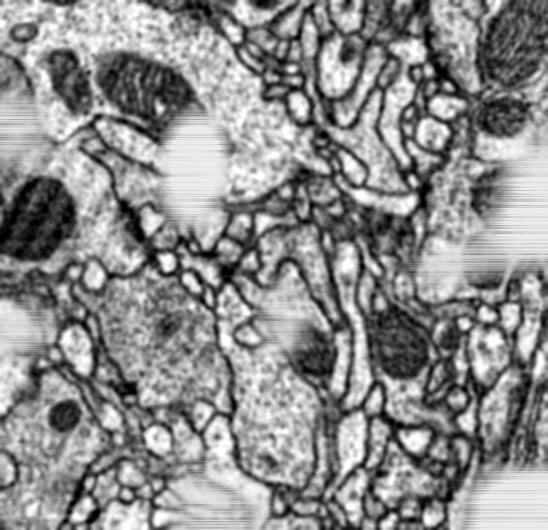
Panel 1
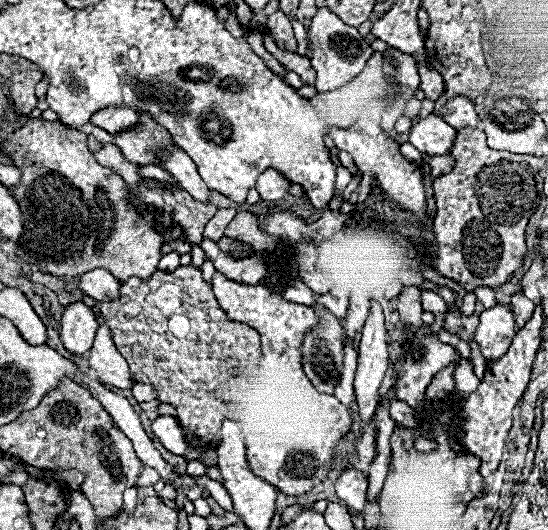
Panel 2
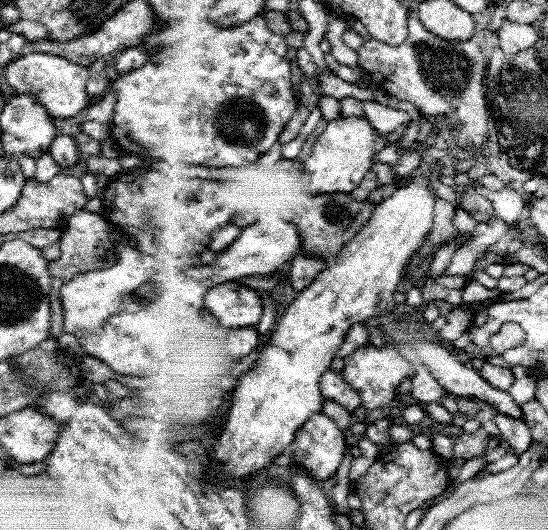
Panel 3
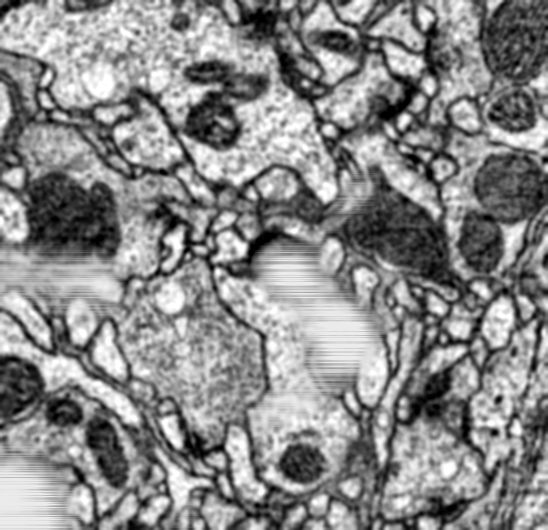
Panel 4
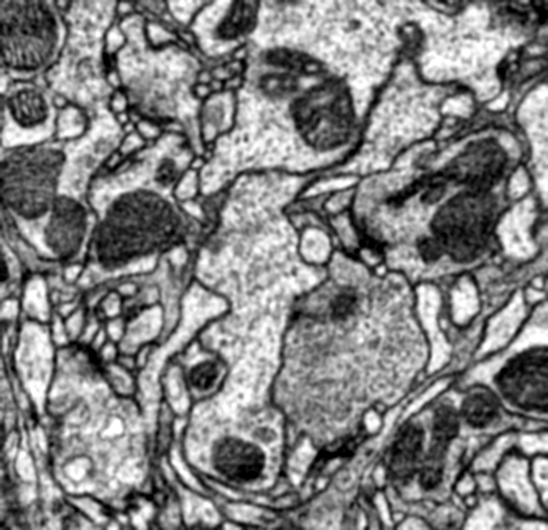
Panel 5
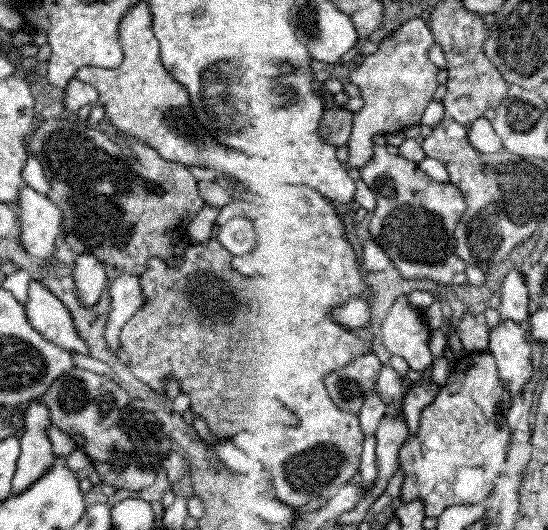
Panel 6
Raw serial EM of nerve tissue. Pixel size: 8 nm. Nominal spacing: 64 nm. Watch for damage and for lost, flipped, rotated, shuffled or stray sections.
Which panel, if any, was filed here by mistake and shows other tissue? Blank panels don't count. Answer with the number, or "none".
3

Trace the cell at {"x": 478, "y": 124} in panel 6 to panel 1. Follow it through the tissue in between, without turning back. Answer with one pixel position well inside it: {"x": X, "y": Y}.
{"x": 444, "y": 106}

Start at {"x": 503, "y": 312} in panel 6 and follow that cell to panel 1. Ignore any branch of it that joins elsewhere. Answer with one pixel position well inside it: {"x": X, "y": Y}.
{"x": 487, "y": 352}

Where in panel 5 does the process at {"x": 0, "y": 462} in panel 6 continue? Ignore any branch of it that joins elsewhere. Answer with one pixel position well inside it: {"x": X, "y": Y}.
{"x": 547, "y": 481}

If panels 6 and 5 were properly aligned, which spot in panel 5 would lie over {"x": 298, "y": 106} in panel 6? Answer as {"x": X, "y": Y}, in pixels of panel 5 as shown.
{"x": 248, "y": 95}

